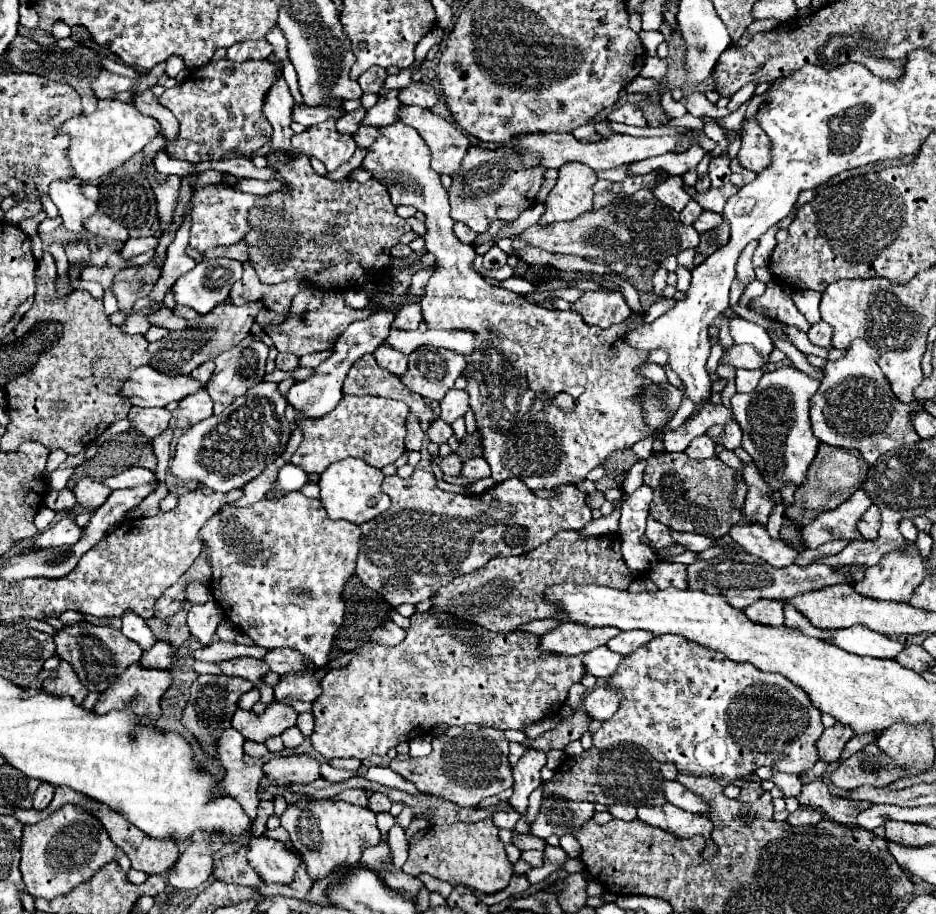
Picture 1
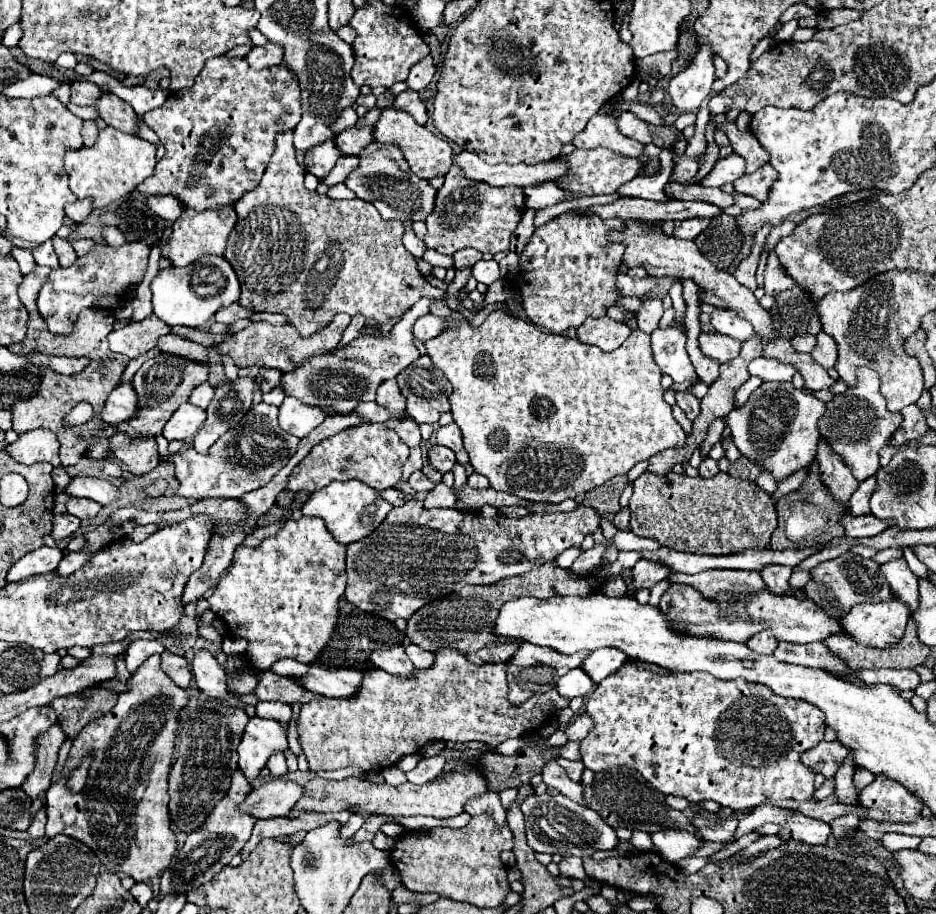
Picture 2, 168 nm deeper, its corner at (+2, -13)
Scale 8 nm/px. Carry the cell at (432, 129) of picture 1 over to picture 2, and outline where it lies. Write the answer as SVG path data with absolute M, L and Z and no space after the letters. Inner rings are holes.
M386 107L380 111L380 117L374 125L374 133L372 133L376 143L392 143L398 145L402 149L402 155L406 155L406 161L410 165L410 171L422 179L430 179L430 177L438 177L438 175L446 175L446 171L452 167L452 157L454 157L454 149L450 147L450 143L438 135L434 135L432 131L428 131L426 127L418 125L412 115L406 115L406 111L398 111L394 107Z

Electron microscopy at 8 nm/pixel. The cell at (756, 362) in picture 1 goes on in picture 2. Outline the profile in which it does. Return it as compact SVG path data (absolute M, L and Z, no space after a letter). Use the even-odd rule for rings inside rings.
M758 357L748 367L750 375L760 377L762 381L790 381L796 375L794 365L776 361L774 357Z

